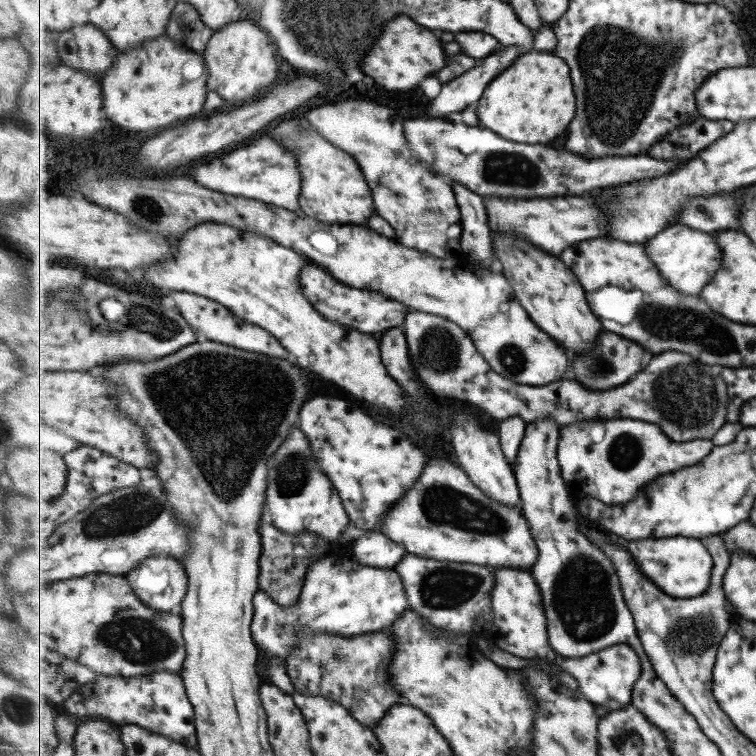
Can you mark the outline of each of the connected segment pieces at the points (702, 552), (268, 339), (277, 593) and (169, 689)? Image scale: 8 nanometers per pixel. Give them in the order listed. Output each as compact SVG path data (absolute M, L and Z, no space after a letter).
M677 536L677 538L661 538L661 540L641 540L641 542L627 542L619 538L619 544L625 544L629 552L633 552L637 564L643 568L643 572L653 578L653 582L663 590L669 592L669 596L689 599L701 596L711 588L713 578L713 556L709 554L707 546L701 540Z
M171 292L175 304L179 306L178 311L189 322L193 324L192 329L197 330L197 334L202 340L217 340L223 344L228 344L241 350L249 350L249 352L261 352L267 356L275 356L275 358L283 358L283 360L291 360L290 352L282 345L282 342L265 330L261 326L251 322L241 320L232 310L220 302L211 300L210 298L193 294L190 292Z
M265 506L264 518L261 519L261 536L263 538L264 552L261 555L260 590L269 592L277 604L283 608L296 606L304 591L305 578L313 563L327 556L325 537L305 531L305 534L291 534L285 532L273 522L273 515L268 506Z
M161 671L139 677L99 675L97 682L80 686L61 708L81 721L93 717L109 720L118 726L137 724L150 732L197 749L195 710L181 673Z

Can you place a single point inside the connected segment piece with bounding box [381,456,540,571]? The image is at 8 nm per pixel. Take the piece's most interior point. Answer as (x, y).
(445, 516)

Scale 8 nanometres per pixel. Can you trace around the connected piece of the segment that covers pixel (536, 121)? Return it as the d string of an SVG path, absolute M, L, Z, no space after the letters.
M531 52L521 56L521 60L517 58L509 70L505 70L487 86L477 114L485 128L497 132L507 140L545 144L567 132L569 124L575 118L577 102L573 86L569 66L563 58L545 52Z

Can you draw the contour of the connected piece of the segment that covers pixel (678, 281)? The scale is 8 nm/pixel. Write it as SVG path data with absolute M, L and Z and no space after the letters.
M685 224L667 227L660 235L645 243L648 256L655 262L661 275L685 294L699 294L723 266L720 241L714 233L707 233Z

